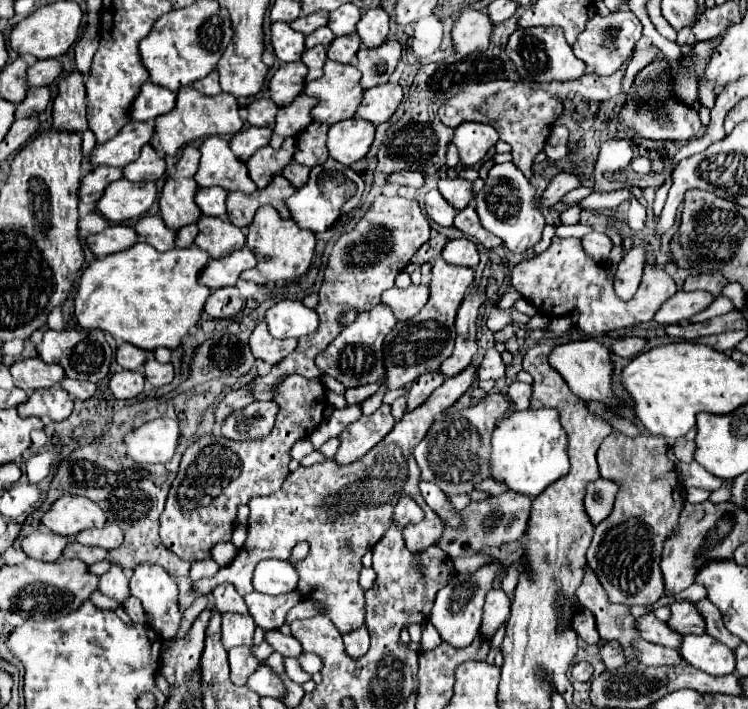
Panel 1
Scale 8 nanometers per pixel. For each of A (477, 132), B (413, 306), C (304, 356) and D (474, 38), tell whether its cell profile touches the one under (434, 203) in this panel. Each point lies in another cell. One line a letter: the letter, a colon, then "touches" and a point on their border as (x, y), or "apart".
A: apart
B: apart
C: touches (425, 212)
D: apart

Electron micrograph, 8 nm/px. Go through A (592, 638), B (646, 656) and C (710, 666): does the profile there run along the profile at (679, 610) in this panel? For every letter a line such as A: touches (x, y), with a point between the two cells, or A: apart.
A: apart
B: apart
C: touches (694, 634)

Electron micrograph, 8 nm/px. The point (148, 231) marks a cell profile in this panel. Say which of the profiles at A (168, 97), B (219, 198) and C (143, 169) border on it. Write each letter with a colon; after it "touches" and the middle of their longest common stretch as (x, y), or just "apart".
A: apart
B: apart
C: apart

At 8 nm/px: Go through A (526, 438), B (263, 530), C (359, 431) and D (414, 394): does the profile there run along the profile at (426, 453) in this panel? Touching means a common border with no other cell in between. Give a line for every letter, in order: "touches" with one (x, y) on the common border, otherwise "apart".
A: touches (491, 447)
B: touches (420, 442)
C: apart
D: apart

